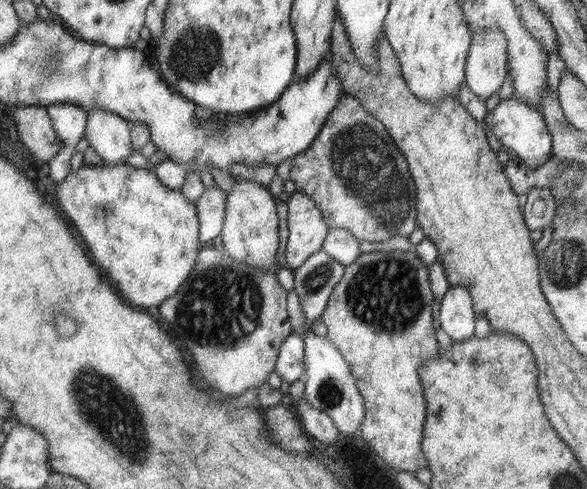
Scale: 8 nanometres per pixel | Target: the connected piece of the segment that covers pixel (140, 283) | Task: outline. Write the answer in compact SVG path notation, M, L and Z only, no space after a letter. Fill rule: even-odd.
M83 164L77 171L70 169L66 179L56 182L56 197L60 209L78 227L84 241L88 241L96 263L104 267L110 280L119 285L120 293L128 298L129 304L155 310L174 296L188 273L199 263L199 213L195 202L188 201L180 190L164 185L151 170L137 169L128 164L100 167Z

